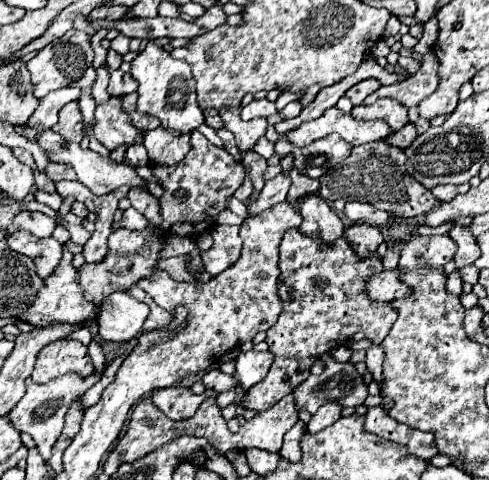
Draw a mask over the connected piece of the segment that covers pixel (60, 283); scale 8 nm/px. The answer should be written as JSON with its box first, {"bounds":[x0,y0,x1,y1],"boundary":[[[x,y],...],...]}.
{"bounds":[20,247,100,327],"boundary":[[[64,247],[60,265],[46,279],[46,287],[38,293],[34,305],[24,315],[20,315],[22,321],[32,323],[36,327],[42,327],[44,323],[84,323],[84,319],[92,319],[92,311],[100,313],[100,307],[92,307],[92,303],[88,303],[84,295],[80,295],[80,283],[76,283],[78,269],[72,265],[72,257],[74,255]]]}

